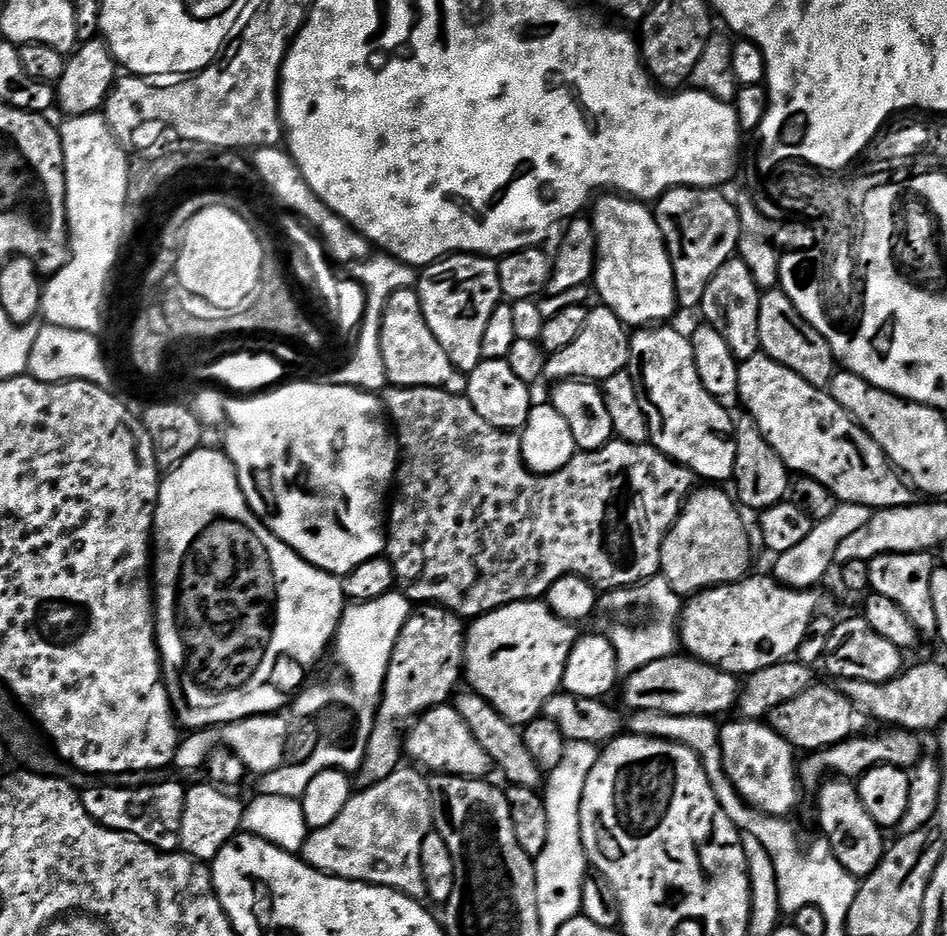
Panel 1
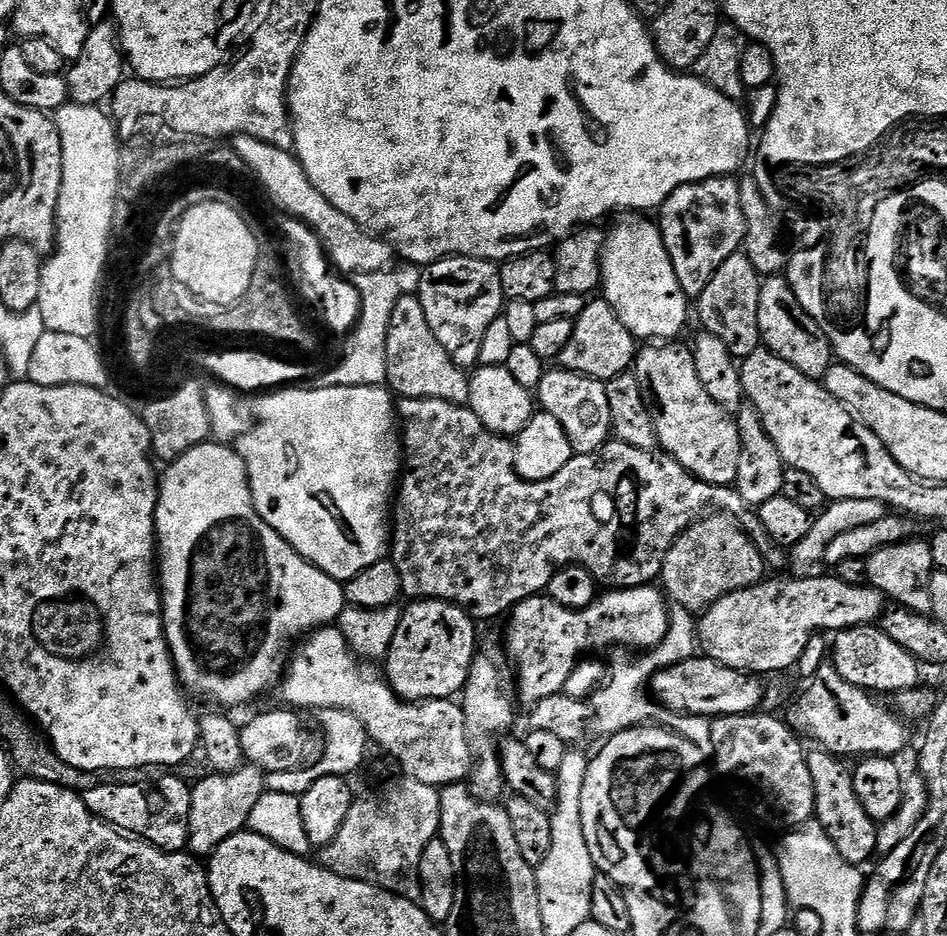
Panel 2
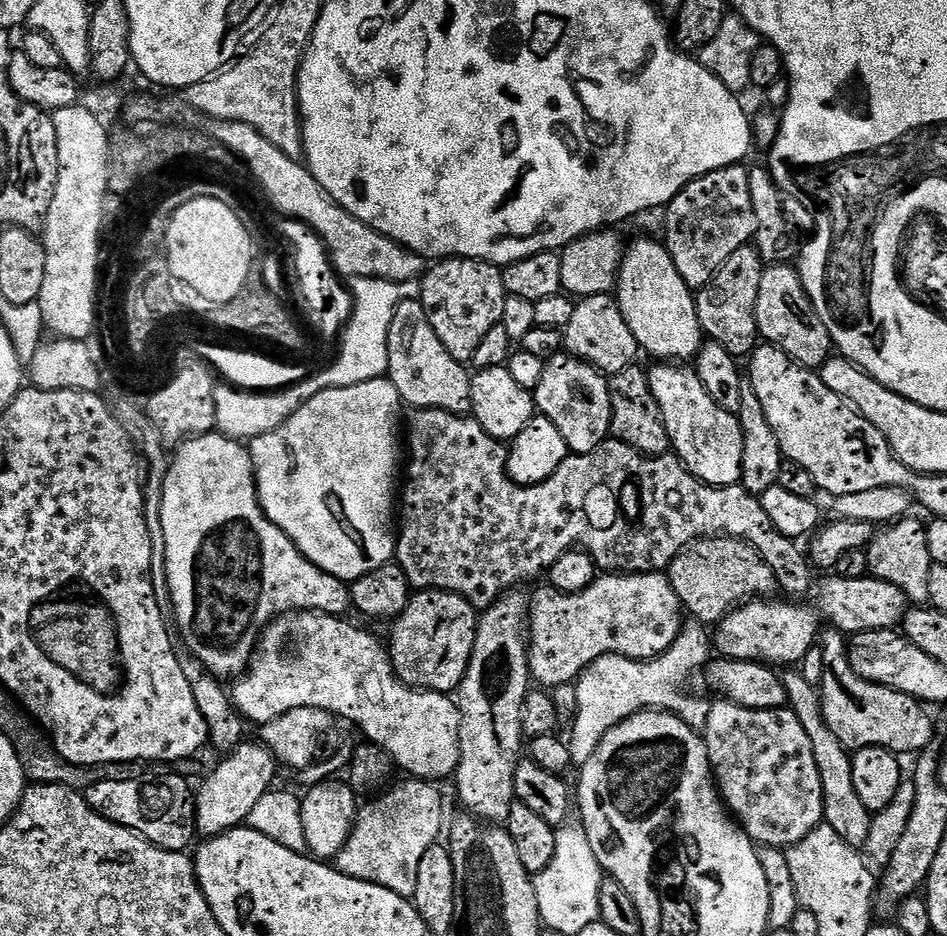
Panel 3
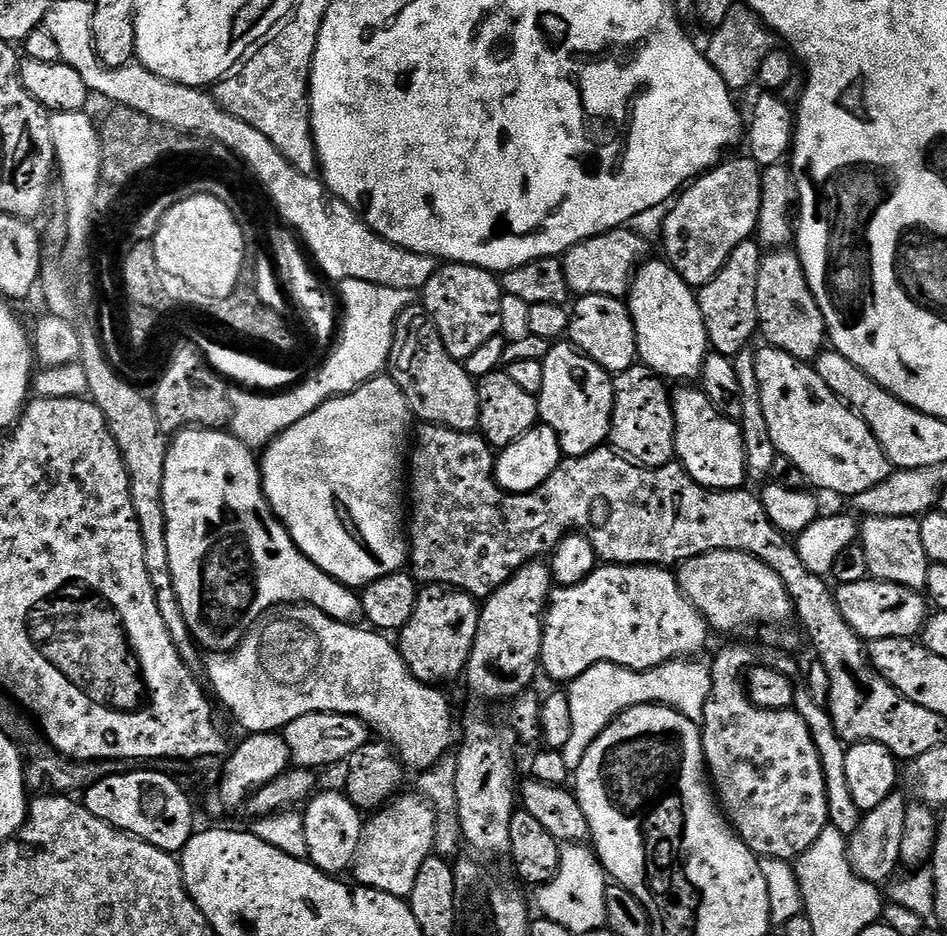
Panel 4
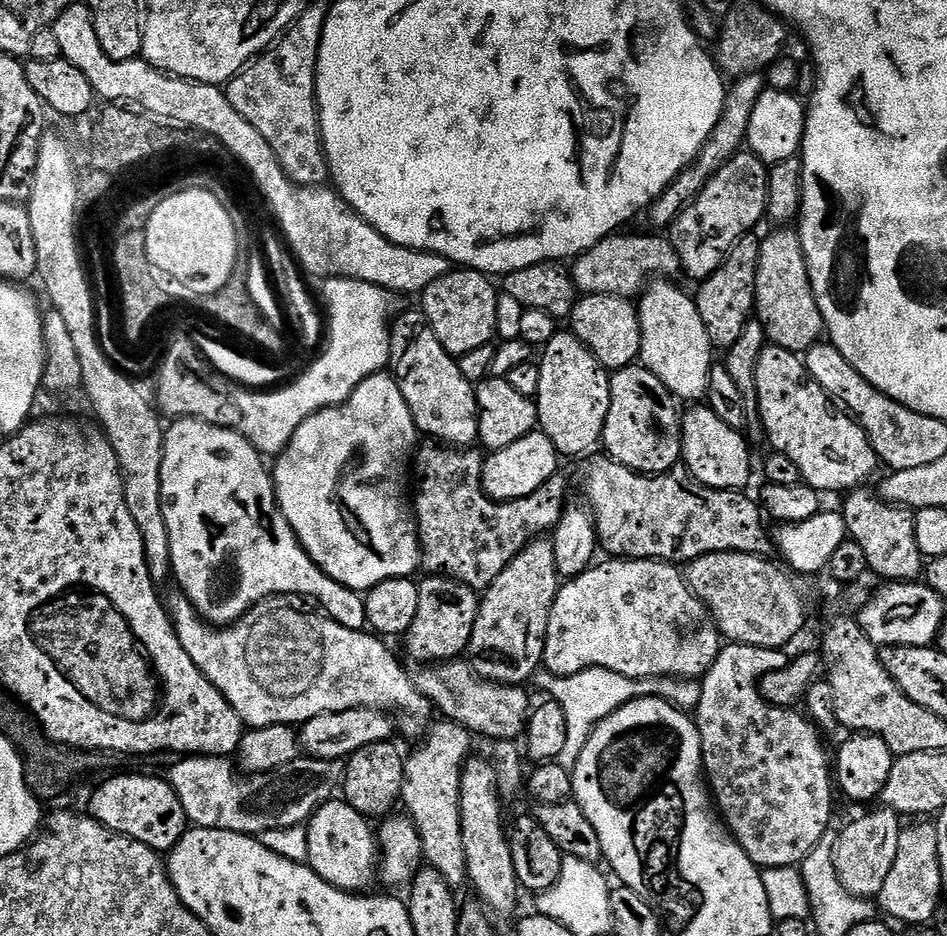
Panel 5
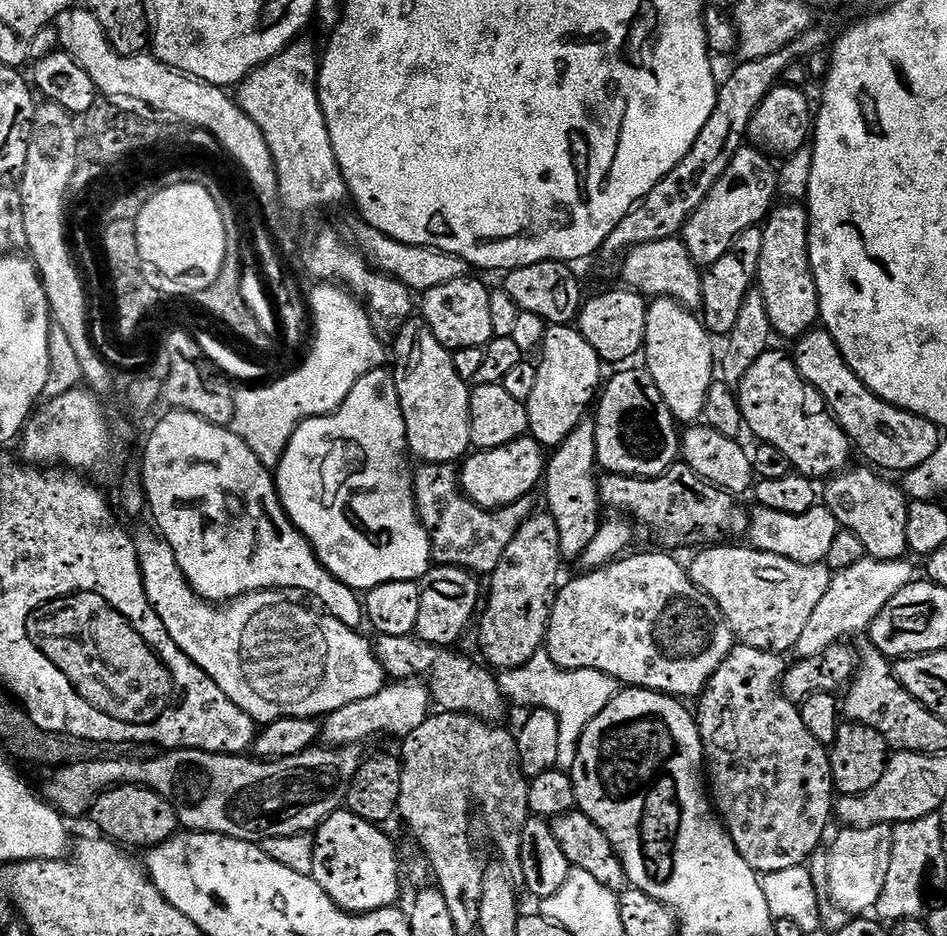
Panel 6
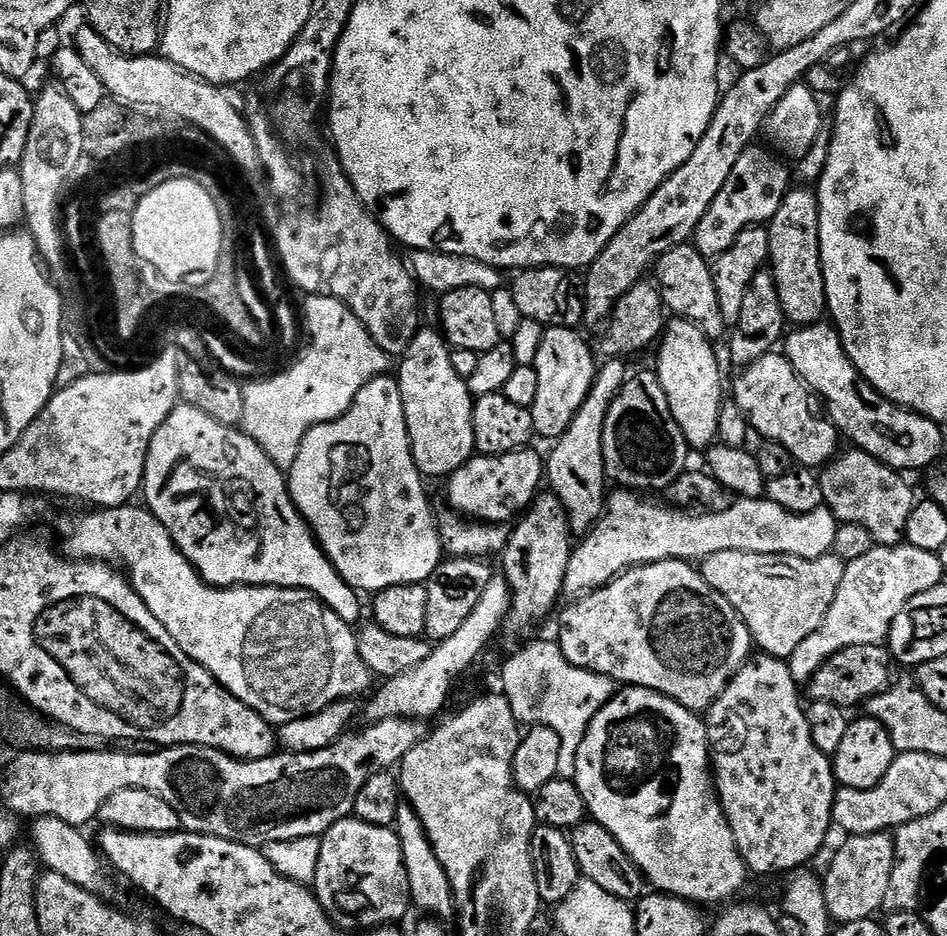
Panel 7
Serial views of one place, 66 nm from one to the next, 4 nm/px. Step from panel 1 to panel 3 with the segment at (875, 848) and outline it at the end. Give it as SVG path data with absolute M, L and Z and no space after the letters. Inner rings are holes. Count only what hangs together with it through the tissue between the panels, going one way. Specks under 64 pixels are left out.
M788 666L780 672L780 681L786 686L788 695L787 707L802 722L802 730L806 730L810 738L810 746L814 750L814 762L818 762L818 774L822 778L822 798L824 799L823 823L834 826L838 830L838 838L850 846L863 849L866 838L870 838L870 826L873 813L862 806L862 798L854 791L854 774L852 773L852 756L849 749L834 738L830 726L826 726L826 718L820 709L820 693L817 685L806 682L803 671L796 666Z

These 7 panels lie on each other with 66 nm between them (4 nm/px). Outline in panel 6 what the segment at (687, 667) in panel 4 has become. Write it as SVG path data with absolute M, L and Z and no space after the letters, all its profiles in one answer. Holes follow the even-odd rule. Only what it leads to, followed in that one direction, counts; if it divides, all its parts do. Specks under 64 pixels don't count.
M547 650L534 654L530 662L517 668L499 673L500 691L513 705L521 704L524 710L545 708L550 710L560 723L560 763L559 767L570 770L580 749L580 739L586 726L616 697L618 681L598 670L566 670L560 668L550 658Z

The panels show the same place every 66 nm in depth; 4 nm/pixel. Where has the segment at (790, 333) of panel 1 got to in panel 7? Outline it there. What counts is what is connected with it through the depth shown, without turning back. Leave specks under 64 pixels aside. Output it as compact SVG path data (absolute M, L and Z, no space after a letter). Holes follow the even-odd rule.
M808 186L789 187L782 206L778 206L778 214L774 214L774 218L768 221L766 227L770 238L768 264L778 288L778 302L784 311L785 321L792 326L821 323L828 311L828 299L820 257L820 203L815 191Z

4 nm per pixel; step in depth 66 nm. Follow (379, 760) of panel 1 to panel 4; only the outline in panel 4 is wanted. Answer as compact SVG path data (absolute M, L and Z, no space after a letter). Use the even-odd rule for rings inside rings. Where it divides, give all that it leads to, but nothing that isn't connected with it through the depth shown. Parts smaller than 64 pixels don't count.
M429 584L418 593L414 614L398 634L397 648L408 669L420 681L443 684L467 669L480 617L477 601L443 584Z

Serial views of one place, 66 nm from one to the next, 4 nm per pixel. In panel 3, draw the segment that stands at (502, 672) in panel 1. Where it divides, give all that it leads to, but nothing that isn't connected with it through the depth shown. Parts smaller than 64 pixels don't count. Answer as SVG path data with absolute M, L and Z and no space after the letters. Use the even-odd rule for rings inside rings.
M630 572L600 574L586 590L566 594L557 588L543 586L530 596L528 605L528 670L537 685L548 690L571 685L598 658L618 654L631 660L653 660L671 646L680 633L682 609L678 594L664 572Z

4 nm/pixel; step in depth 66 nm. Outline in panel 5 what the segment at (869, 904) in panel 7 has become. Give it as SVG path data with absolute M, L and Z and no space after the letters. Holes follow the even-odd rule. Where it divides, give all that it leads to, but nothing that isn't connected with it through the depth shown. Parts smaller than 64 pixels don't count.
M877 807L877 812L868 812L857 820L852 820L836 836L836 847L832 850L834 866L842 886L856 896L879 897L882 885L890 875L890 866L898 858L898 838L902 827L902 817L893 808Z

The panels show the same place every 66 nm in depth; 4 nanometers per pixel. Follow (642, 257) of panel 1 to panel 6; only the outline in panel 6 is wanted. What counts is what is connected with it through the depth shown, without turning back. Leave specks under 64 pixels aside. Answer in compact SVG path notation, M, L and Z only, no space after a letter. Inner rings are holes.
M668 296L649 303L642 356L648 359L646 371L654 378L658 390L662 390L666 406L670 406L672 416L681 425L695 425L704 415L707 394L718 368L717 357L712 357L712 343L713 337L695 311Z

